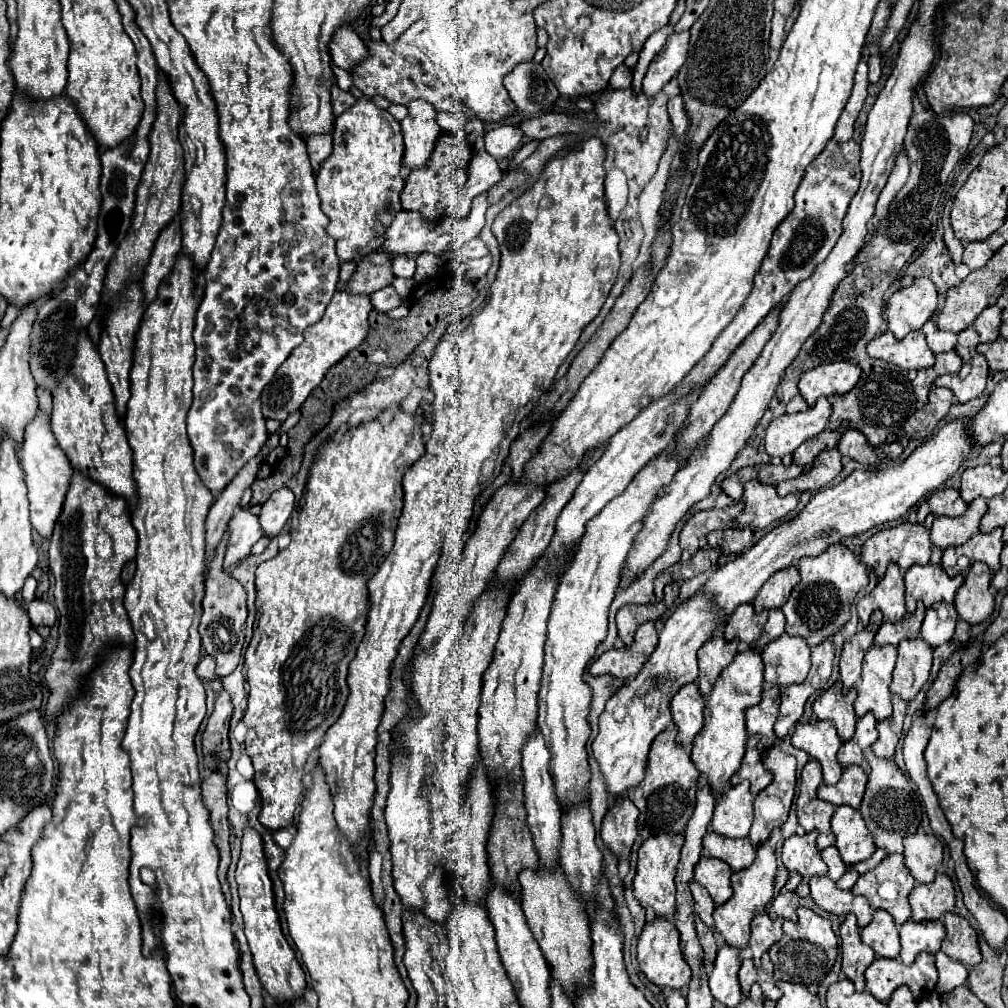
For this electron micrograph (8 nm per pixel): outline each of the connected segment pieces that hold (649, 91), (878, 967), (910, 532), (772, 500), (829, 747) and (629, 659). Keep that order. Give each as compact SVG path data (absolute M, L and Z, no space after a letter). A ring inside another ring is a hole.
M689 32L671 34L663 50L655 56L649 64L649 70L643 78L643 94L655 96L663 90L663 86L677 76L681 66L687 60L687 46L689 46Z
M921 952L909 966L901 964L897 958L875 958L873 964L865 970L865 978L867 992L871 992L881 1002L887 1002L891 992L899 986L909 986L915 998L925 998L935 990L937 984L935 956Z
M929 514L925 524L909 524L903 522L893 528L883 528L875 536L871 536L861 552L861 562L865 562L879 578L885 574L889 562L897 562L901 566L901 572L909 570L913 564L927 564L931 558L931 540L929 540L929 530L933 524L933 516Z
M751 480L745 484L745 510L735 520L735 528L765 528L775 520L791 514L797 508L797 496L789 494L781 498L775 486L761 484L759 480Z
M807 722L797 724L791 744L799 750L805 750L811 758L821 762L823 768L823 780L825 784L837 784L841 778L841 764L837 762L837 750L841 748L841 738L837 736L833 722Z
M645 622L637 630L635 642L631 646L621 648L621 650L613 648L613 650L601 654L589 666L589 672L593 676L611 674L611 676L617 676L617 678L623 678L623 680L631 680L641 670L641 664L645 664L645 660L653 654L653 648L657 646L657 640L659 640L659 634L655 630L655 624Z

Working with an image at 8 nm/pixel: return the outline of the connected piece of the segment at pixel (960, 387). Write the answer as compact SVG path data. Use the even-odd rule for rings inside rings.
M975 354L971 374L965 380L959 376L941 376L935 380L935 386L945 386L945 388L953 390L953 394L959 402L969 402L983 394L987 376L989 376L989 366L987 366L985 356Z

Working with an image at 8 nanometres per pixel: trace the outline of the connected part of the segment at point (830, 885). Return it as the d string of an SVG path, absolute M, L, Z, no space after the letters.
M813 876L809 884L811 884L811 898L825 912L831 912L837 916L845 916L853 912L857 916L859 928L871 922L873 908L863 896L855 896L851 890L837 888L837 884L827 876Z

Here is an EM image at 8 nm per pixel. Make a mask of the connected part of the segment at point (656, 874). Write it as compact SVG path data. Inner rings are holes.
M659 834L647 838L639 848L639 860L637 860L637 874L633 880L633 894L639 900L643 908L653 908L657 916L673 920L675 912L675 866L679 862L683 846L681 834Z

